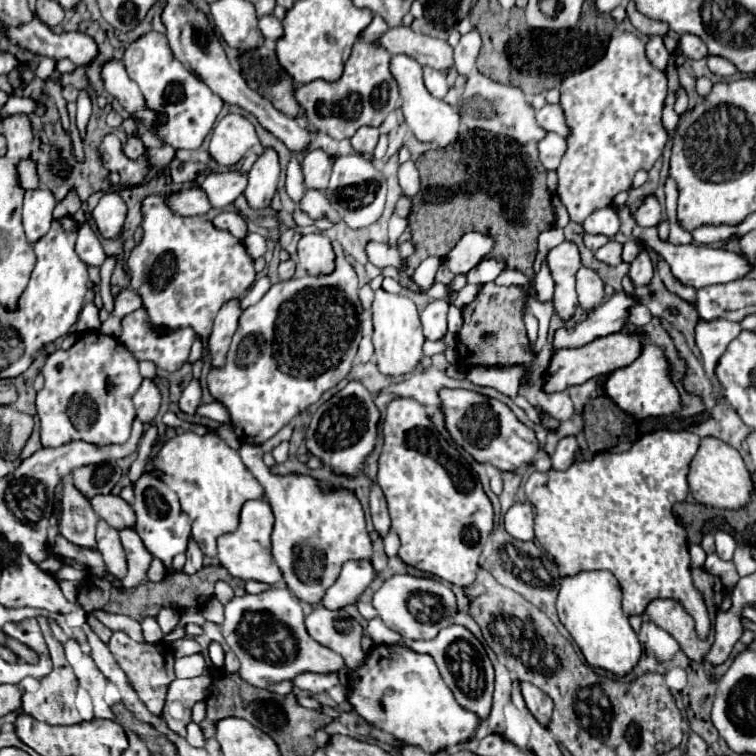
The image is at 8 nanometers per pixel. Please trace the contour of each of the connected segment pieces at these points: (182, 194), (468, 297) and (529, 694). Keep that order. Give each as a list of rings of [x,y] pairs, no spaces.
[[[191,187],[191,189],[183,189],[183,191],[173,191],[165,195],[165,205],[177,215],[183,217],[191,217],[191,215],[205,215],[211,205],[205,197],[205,193],[201,193],[199,187]]]
[[[473,283],[465,285],[465,287],[459,291],[459,295],[457,295],[457,299],[455,299],[455,305],[457,305],[457,307],[465,307],[467,303],[471,303],[471,301],[475,299],[475,291],[477,291],[477,285],[473,285]]]
[[[521,683],[521,693],[525,697],[525,703],[529,707],[529,711],[533,713],[533,717],[541,723],[547,725],[549,717],[553,713],[553,701],[549,695],[545,695],[541,689],[537,689],[531,683]]]

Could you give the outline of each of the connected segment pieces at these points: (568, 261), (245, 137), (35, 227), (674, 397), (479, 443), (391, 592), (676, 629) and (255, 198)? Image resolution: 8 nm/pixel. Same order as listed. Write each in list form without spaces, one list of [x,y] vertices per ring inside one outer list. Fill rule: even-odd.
[[[563,241],[547,253],[547,261],[555,279],[555,299],[553,307],[561,321],[569,321],[577,309],[577,293],[575,293],[575,273],[579,269],[577,263],[577,247],[573,243]]]
[[[229,113],[213,129],[209,153],[219,165],[231,167],[237,165],[237,161],[243,159],[247,149],[257,143],[259,139],[253,123],[243,115]]]
[[[33,189],[25,191],[25,203],[23,203],[23,229],[29,243],[39,241],[53,221],[53,207],[55,199],[51,191],[47,189]]]
[[[644,344],[641,355],[629,367],[621,367],[607,377],[605,393],[613,403],[635,419],[675,415],[681,411],[681,397],[671,381],[671,365],[661,347]]]
[[[439,389],[445,429],[451,439],[463,447],[477,463],[491,463],[499,471],[515,471],[523,463],[531,463],[539,451],[535,433],[525,427],[513,411],[491,397],[467,389]]]
[[[393,575],[373,595],[373,607],[383,623],[397,631],[403,639],[433,639],[441,629],[453,623],[457,613],[457,599],[451,587],[443,581],[413,575]]]
[[[655,599],[647,605],[645,613],[655,625],[659,625],[669,635],[673,635],[673,639],[681,645],[681,651],[691,661],[699,663],[699,661],[703,661],[705,653],[709,653],[709,649],[713,645],[713,629],[711,629],[707,641],[699,641],[693,619],[689,617],[689,613],[685,613],[685,609],[677,601]]]
[[[267,147],[257,157],[247,177],[245,197],[253,209],[263,209],[271,203],[277,189],[277,181],[279,181],[279,171],[281,171],[279,155],[275,153],[275,149]]]

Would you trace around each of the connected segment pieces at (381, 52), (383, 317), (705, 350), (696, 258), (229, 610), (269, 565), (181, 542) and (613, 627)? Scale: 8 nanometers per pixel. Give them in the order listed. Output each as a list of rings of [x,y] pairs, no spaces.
[[[375,15],[371,25],[361,33],[357,43],[353,45],[353,53],[345,65],[343,75],[337,81],[329,83],[317,79],[297,87],[295,99],[305,109],[305,115],[315,129],[327,133],[333,139],[353,137],[353,133],[363,125],[379,127],[385,121],[387,113],[399,107],[399,87],[389,69],[391,55],[385,47],[379,45],[379,37],[387,33],[387,29],[389,27],[385,25],[385,21]]]
[[[377,289],[371,311],[373,311],[373,345],[379,371],[383,375],[411,373],[423,357],[421,347],[425,341],[415,303],[405,295],[393,295],[387,293],[385,289]]]
[[[699,321],[697,329],[695,329],[695,339],[697,339],[697,347],[701,349],[707,377],[711,379],[711,383],[715,385],[717,391],[721,391],[721,385],[715,377],[717,361],[725,353],[729,341],[735,339],[739,333],[741,333],[741,327],[733,325],[729,321],[713,321],[713,325],[705,325],[705,321]]]
[[[635,226],[633,237],[636,240],[643,240],[653,251],[665,255],[669,265],[671,265],[673,277],[679,279],[683,285],[693,287],[693,289],[703,289],[707,285],[717,285],[717,283],[729,283],[729,281],[745,277],[751,271],[751,265],[745,261],[745,257],[741,257],[737,253],[729,253],[725,249],[713,249],[713,247],[707,247],[707,245],[695,245],[695,243],[673,245],[669,241],[661,241],[657,237],[657,229],[655,227],[643,229],[643,227]]]
[[[273,585],[259,595],[233,597],[225,605],[225,621],[221,629],[227,645],[241,661],[241,669],[237,671],[241,679],[255,687],[267,687],[275,681],[293,679],[295,675],[305,671],[341,671],[345,667],[343,657],[313,641],[305,629],[303,619],[305,615],[299,605],[299,599],[285,585]]]
[[[265,499],[259,501],[247,501],[241,509],[241,523],[237,527],[235,533],[227,533],[221,535],[217,539],[217,547],[219,547],[219,561],[221,565],[233,575],[239,577],[243,581],[261,581],[267,585],[273,585],[277,581],[281,581],[281,571],[277,567],[277,563],[273,561],[271,555],[271,531],[273,531],[273,511],[269,507],[269,503]]]
[[[153,471],[153,473],[143,473],[141,479],[135,483],[135,503],[133,503],[133,511],[135,511],[135,529],[139,533],[139,537],[143,539],[147,551],[161,559],[167,573],[173,573],[173,557],[179,553],[185,553],[187,549],[187,541],[191,535],[191,521],[189,517],[181,511],[179,499],[177,495],[159,479],[161,473]]]
[[[583,571],[561,579],[557,611],[561,623],[567,627],[591,667],[601,667],[617,677],[625,677],[633,671],[643,649],[621,609],[621,585],[609,571]]]

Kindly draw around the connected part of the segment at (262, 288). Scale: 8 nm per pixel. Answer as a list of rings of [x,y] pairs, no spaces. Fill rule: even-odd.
[[[259,277],[259,279],[255,281],[255,285],[249,289],[249,293],[241,299],[241,307],[247,309],[247,307],[255,305],[255,303],[269,291],[269,287],[271,287],[271,279],[269,279],[269,277]]]

